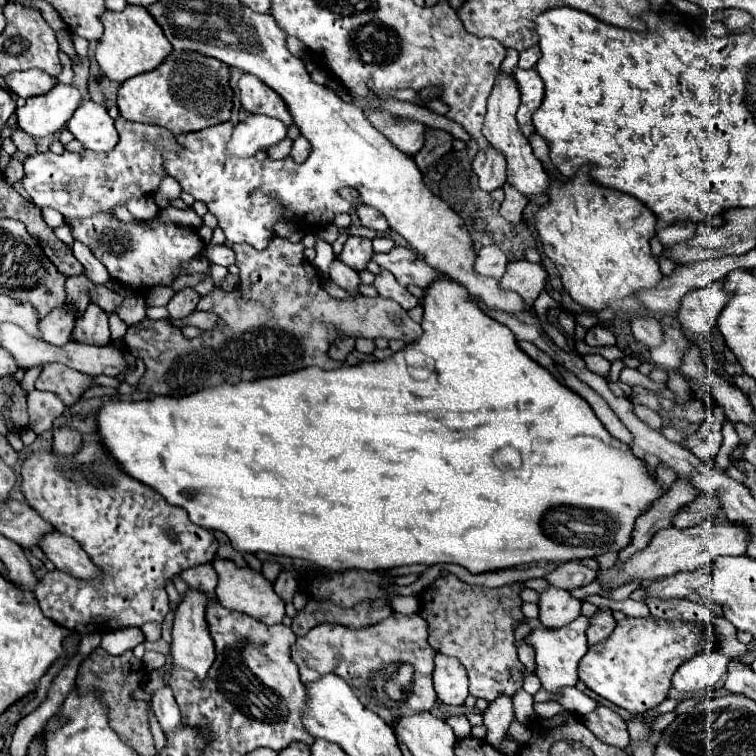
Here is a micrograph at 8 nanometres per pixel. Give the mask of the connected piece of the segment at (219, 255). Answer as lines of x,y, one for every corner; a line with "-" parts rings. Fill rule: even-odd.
208,242
206,244
208,248
208,262
210,264
222,264
222,266
230,266
236,262
236,256
234,256
234,250
230,246
220,246
220,244
214,244
214,242

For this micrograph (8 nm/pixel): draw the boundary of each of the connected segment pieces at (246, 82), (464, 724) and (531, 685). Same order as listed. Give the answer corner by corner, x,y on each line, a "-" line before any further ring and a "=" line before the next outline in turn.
244,74
238,82
238,88
240,88
240,104
248,112
274,116
274,118
282,120
288,126
292,124
284,100
272,88
262,84
258,78
254,78
250,74
=
460,714
460,716
450,716
450,718
446,718
446,722
452,726
452,730
456,732
456,738
466,738
468,734
470,734
470,724
468,724
468,720
466,720
466,716
464,714
=
526,670
526,674
524,674
524,690
528,692
528,694
536,694
538,690
540,690
540,680
534,676
534,672
530,672
530,670

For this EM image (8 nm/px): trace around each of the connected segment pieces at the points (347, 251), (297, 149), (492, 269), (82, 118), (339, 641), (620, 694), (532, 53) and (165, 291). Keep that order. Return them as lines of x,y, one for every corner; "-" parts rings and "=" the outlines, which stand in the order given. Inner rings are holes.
350,236
344,244
342,254
338,256
346,266
354,268
356,272
364,270
370,262
370,258
374,256
374,248
372,248
372,240
368,238
360,238
360,236
=
300,136
300,138
296,138
296,140
294,140
294,146
292,146
290,156
292,156
294,160
302,162
302,160
306,160
306,158
308,158
310,150
312,150
310,142
306,142
306,138
304,138
304,136
=
492,244
492,246
484,246
484,248
478,252
476,270
478,270
480,274
486,274
486,276
502,278
504,272
506,272
506,264
508,264
508,258
506,258
504,250
=
86,100
74,112
66,128
78,142
82,142
84,148
90,148
94,152
108,152
118,142
114,120
108,116
108,110
92,100
=
394,612
390,618
386,618
386,622
370,628
360,628
360,630
334,626
334,624
326,624
326,626
320,624
320,626
314,626
306,636
296,640
296,644
292,646
292,660
300,668
302,682
316,680
326,672
334,672
346,678
346,682
354,688
354,692
358,692
358,698
390,724
390,718
394,716
406,716
406,712
424,712
424,710
430,710
436,702
436,692
432,686
436,650
426,642
426,636
428,636
428,624
419,613
396,614
-
392,664
396,666
410,664
414,668
412,684
404,696
404,708
388,708
390,704
380,702
372,686
372,680
=
626,618
616,624
610,640
604,640
600,646
588,648
586,656
580,660
578,676
580,680
598,696
610,700
612,704
632,712
632,714
644,714
652,708
656,708
670,690
670,680
678,664
688,660
688,656
694,656
702,650
718,650
718,636
714,628
702,628
702,624
678,624
678,622
666,622
658,618
=
538,46
526,48
526,50
520,54
518,68
534,68
536,62
538,62
538,58
540,58
540,48
538,48
=
158,285
149,291
145,300
147,306
166,306
175,292
169,286

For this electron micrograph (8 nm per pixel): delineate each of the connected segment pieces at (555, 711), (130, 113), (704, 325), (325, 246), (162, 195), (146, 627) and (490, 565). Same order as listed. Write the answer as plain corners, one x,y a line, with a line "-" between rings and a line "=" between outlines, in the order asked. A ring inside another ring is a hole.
557,702
534,703
533,707
540,718
551,718
565,711
=
172,52
168,60
164,60
156,70
134,76
126,82
122,82
118,90
118,110
120,116
132,122
142,122
142,124
156,124
168,128
172,134
188,134
196,130
204,130
208,126
220,124
230,120
230,110
232,110
232,88
228,84
228,66
206,56
196,56
196,54
180,54
=
710,282
708,286
692,290
684,296
676,320
680,322
686,334
696,338
706,338
714,330
726,300
728,294
724,292
724,284
=
318,236
318,246
316,246
316,258
314,258
314,266
324,274
328,276
328,270
330,270
330,264
336,260
336,254
332,252
332,246
328,242
324,242
320,236
=
166,176
166,180
160,184
158,192
154,194
154,200
156,200
156,204
160,206
160,210
166,210
166,208
172,206
172,204
170,204
172,200
178,200
178,198
180,198
180,194
182,194
180,184
178,184
172,176
=
148,622
141,627
145,640
154,642
161,638
161,624
157,622
=
450,276
436,278
426,288
422,306
424,334
420,340
408,344
404,350
382,362
362,362
340,370
310,366
290,374
250,382
224,382
180,398
156,396
140,402
108,400
96,416
96,434
100,444
124,474
158,492
168,504
184,508
194,524
206,530
224,532
238,552
290,556
328,570
390,570
404,564
460,564
472,574
514,568
528,562
570,562
594,558
610,550
620,552
630,542
630,532
640,512
644,512
644,508
662,494
660,486
646,470
646,464
636,458
626,444
608,434
584,398
562,386
546,368
526,356
518,348
516,336
510,328
490,318
474,300
470,300
470,292
462,284

